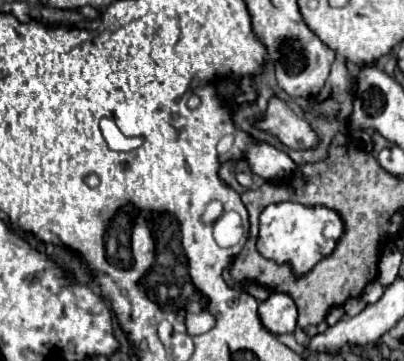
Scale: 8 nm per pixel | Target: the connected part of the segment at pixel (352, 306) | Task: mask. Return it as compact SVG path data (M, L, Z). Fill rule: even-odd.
M350 298L343 306L345 314L348 316L355 316L360 313L365 307L366 302L361 298Z

